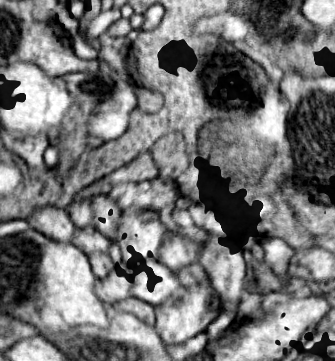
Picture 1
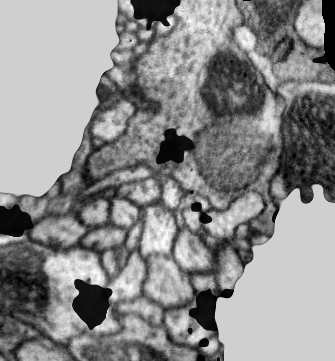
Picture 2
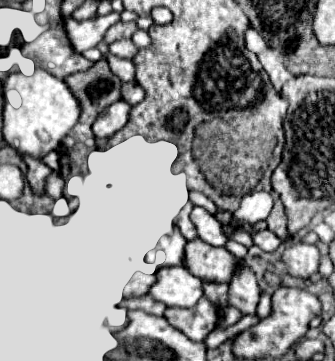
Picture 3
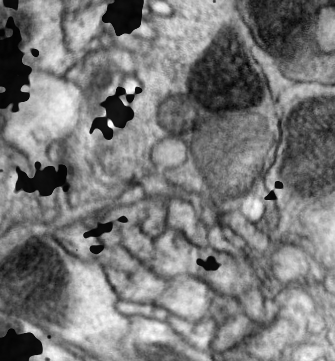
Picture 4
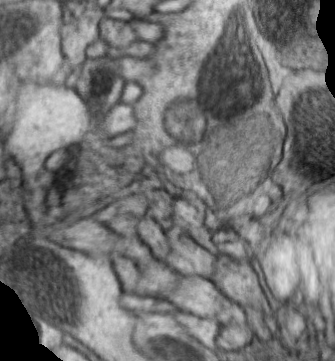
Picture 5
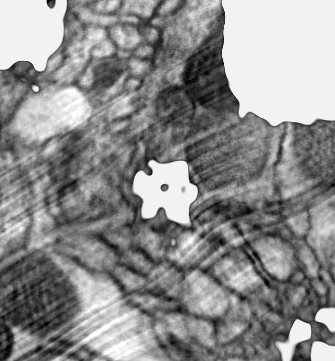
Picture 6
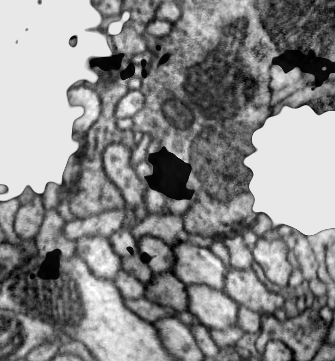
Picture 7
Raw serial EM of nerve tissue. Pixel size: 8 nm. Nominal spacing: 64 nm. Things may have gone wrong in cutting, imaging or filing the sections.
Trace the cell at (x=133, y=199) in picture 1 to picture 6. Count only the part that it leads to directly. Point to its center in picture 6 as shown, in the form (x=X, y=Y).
(x=125, y=215)

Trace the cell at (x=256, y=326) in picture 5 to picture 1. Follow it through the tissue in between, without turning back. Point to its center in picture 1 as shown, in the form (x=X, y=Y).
(x=222, y=256)

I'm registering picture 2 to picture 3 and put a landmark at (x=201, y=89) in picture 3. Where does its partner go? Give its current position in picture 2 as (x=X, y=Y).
(x=208, y=93)

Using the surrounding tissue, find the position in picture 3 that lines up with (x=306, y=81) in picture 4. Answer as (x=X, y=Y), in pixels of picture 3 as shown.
(x=310, y=74)

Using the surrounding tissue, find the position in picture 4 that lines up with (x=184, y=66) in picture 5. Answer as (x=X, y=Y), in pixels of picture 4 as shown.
(x=173, y=67)

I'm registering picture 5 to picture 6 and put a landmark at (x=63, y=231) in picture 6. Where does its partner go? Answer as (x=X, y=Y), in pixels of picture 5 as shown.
(x=67, y=228)

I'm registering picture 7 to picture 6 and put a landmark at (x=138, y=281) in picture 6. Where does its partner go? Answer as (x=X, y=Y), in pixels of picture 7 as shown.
(x=131, y=285)

